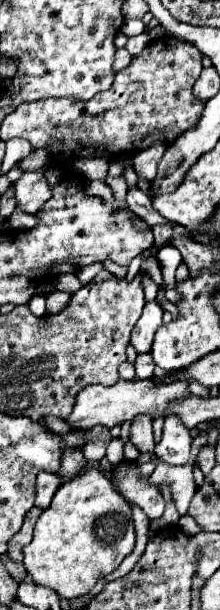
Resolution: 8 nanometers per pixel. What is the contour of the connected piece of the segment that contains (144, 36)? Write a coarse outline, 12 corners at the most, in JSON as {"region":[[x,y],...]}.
{"region":[[146,32],[129,38],[125,48],[137,56],[149,45]]}

